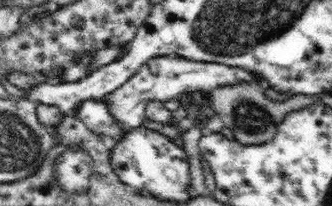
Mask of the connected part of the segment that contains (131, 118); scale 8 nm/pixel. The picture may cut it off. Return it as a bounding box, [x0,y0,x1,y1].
[101,56,266,131]

